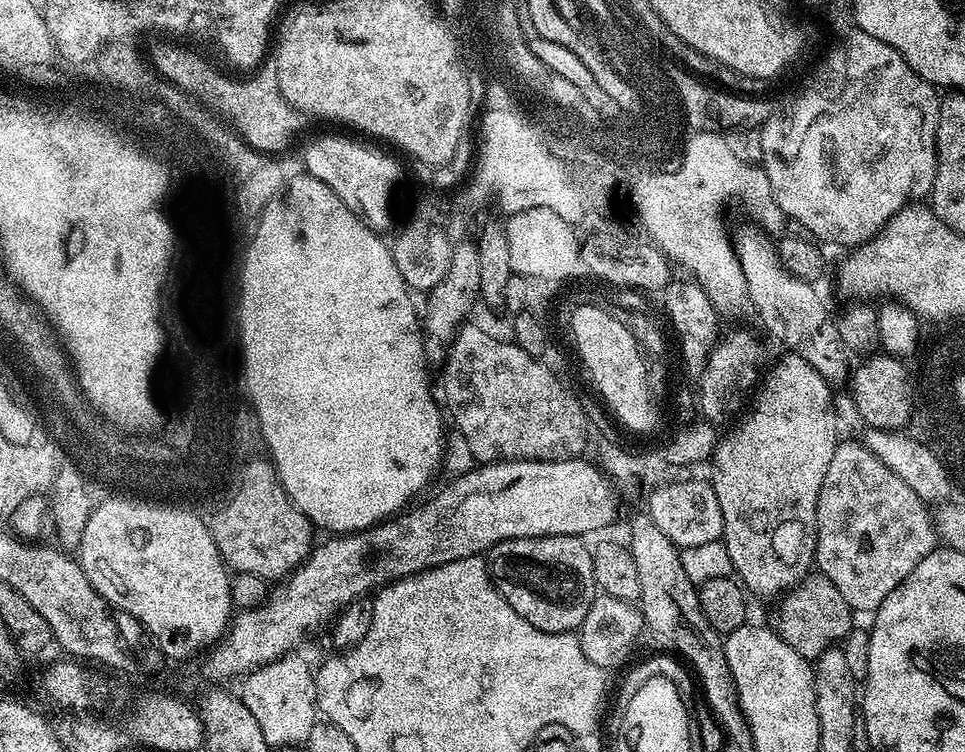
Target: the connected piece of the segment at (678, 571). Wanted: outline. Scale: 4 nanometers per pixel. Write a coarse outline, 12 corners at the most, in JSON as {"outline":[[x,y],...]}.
{"outline":[[636,520],[630,551],[638,607],[674,598],[694,628],[708,628],[681,549],[652,520]]}

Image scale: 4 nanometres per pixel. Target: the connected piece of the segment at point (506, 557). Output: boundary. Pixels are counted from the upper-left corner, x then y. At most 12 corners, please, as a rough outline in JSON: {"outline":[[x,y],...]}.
{"outline":[[578,536],[490,550],[488,572],[530,626],[575,633],[598,595]]}

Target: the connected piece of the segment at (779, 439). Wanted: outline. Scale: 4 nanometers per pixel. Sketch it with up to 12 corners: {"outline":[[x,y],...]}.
{"outline":[[806,358],[767,369],[710,457],[733,573],[783,597],[813,571],[838,443]]}

